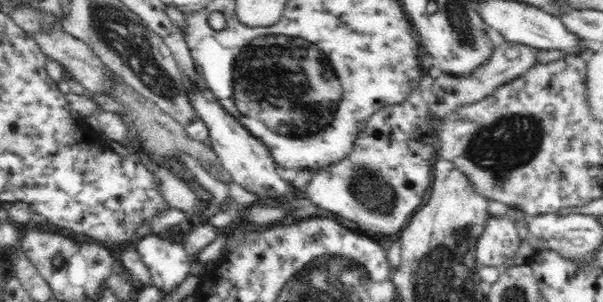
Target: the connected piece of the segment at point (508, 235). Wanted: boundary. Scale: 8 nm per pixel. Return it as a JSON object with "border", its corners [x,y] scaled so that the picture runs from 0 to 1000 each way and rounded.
{"border":[[[841,712],[808,722],[804,758],[791,798],[793,884],[833,891],[837,871],[854,854],[866,798],[861,791],[854,742]]]}

